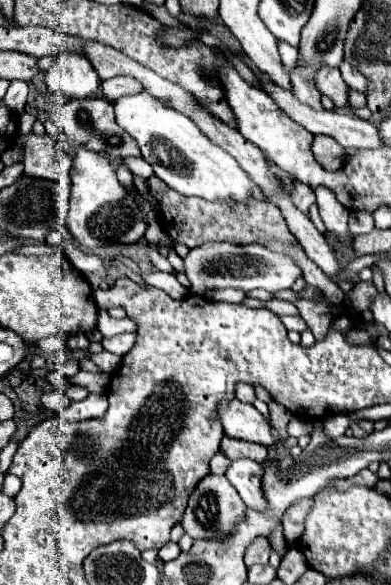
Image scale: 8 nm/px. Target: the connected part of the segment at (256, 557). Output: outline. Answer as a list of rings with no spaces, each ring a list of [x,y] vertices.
[[[258,537],[248,546],[244,555],[244,562],[247,567],[255,564],[266,564],[270,557],[270,544],[266,537]]]

